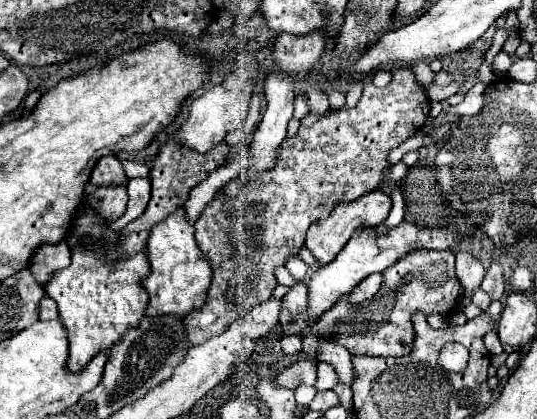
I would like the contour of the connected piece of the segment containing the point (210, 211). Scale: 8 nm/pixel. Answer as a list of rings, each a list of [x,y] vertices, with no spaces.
[[[394,65],[392,81],[384,89],[366,85],[356,107],[330,109],[324,115],[308,113],[300,123],[300,131],[294,137],[286,137],[280,145],[276,165],[272,169],[250,175],[242,185],[238,185],[238,179],[228,181],[194,223],[196,241],[210,259],[214,277],[208,289],[206,303],[186,315],[186,333],[190,345],[198,345],[214,335],[224,333],[238,317],[246,315],[252,307],[268,301],[274,287],[278,285],[274,269],[286,265],[288,257],[300,253],[310,223],[326,217],[338,205],[338,201],[354,201],[378,189],[390,169],[390,151],[404,143],[410,135],[418,133],[424,127],[428,115],[430,101],[424,85],[416,81],[410,65],[406,65],[406,69]]]

